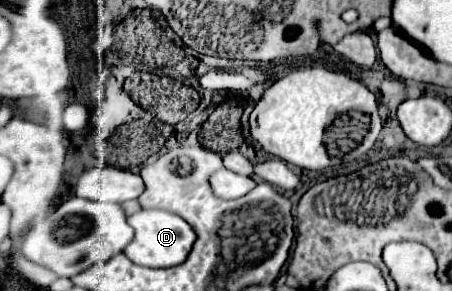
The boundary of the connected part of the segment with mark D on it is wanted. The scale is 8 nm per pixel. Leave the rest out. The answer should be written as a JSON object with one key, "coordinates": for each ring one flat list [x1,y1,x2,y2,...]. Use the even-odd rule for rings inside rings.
{"coordinates":[[142,209,128,217,128,223,134,227,136,235,134,241,126,247,126,255,130,261,146,267,174,267,186,261,192,245,196,241,194,229,176,213,162,211,162,209]]}

